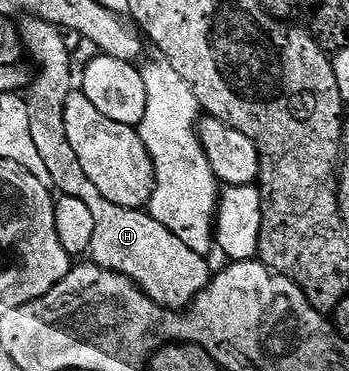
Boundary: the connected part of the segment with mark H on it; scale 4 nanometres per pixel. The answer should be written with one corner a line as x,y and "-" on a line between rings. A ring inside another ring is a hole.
39,17
25,18
21,24
23,25
17,26
16,32
22,38
22,48
28,57
38,64
38,73
36,69
28,86
28,92
25,94
28,103
28,124
32,127
32,139
36,143
36,151
40,151
45,165
48,166
48,175
52,175
53,188
59,194
62,192
64,196
79,201
86,208
85,216
94,225
92,243
88,250
89,260
108,271
132,279
155,303
163,305
166,309
179,311
189,309
190,303
198,298
198,294
210,286
212,268
210,269
209,263
206,262
207,258
203,254
192,251
192,247
187,247
182,240
176,239
176,235
172,235
172,231
168,231
164,223
156,223
156,219
151,217
149,212
120,207
109,199
104,199
104,195
96,191
88,175
84,175
84,167
80,167
80,159
76,159
76,151
72,151
72,143
68,143
68,131
64,131
64,103
68,103
68,95
76,85
75,74
74,77
70,74
70,49
65,41
67,38
63,30
57,29
52,23
41,21

